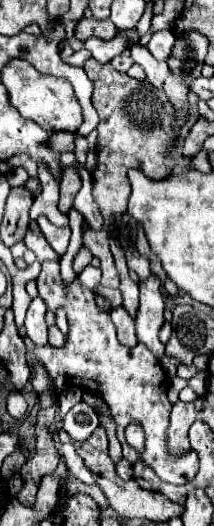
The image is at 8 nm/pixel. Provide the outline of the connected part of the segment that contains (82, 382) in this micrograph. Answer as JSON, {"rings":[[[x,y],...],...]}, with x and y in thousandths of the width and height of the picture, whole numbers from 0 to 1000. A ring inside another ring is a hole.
{"rings":[[[215,496],[196,500],[196,515],[168,530],[178,542],[178,557],[206,568],[206,576],[224,580],[224,587],[262,591],[262,587],[299,587],[318,614],[327,614],[327,633],[308,644],[308,656],[262,663],[234,656],[206,660],[159,660],[150,667],[121,671],[121,690],[150,705],[159,694],[196,694],[215,702],[215,709],[243,721],[252,743],[290,747],[327,736],[364,736],[393,740],[411,747],[467,751],[542,808],[551,808],[551,835],[570,842],[579,854],[579,873],[598,880],[682,880],[701,892],[720,892],[720,899],[813,922],[860,922],[888,911],[907,911],[916,895],[925,895],[925,869],[907,857],[850,865],[850,869],[794,869],[776,861],[776,812],[785,812],[785,793],[804,774],[785,774],[785,759],[776,759],[776,728],[785,717],[748,694],[748,686],[710,675],[710,667],[645,652],[636,660],[598,663],[579,656],[551,652],[542,644],[542,625],[533,614],[514,606],[505,591],[477,591],[449,580],[449,557],[421,553],[402,542],[374,538],[374,530],[346,530],[336,538],[308,538],[280,527],[280,504],[262,496]],[[607,804],[645,804],[673,816],[682,827],[682,842],[664,850],[664,857],[636,857],[617,846],[598,846],[589,831],[579,831],[579,816]]]}

